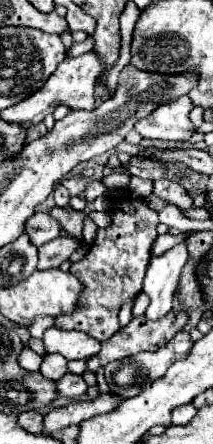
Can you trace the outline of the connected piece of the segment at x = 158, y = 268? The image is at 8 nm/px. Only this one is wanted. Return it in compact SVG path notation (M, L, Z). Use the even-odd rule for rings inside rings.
M187 235L181 243L165 251L161 257L151 257L151 263L143 279L143 293L151 297L151 305L147 307L147 313L145 313L147 319L155 321L171 311L179 275L187 259L189 259Z

